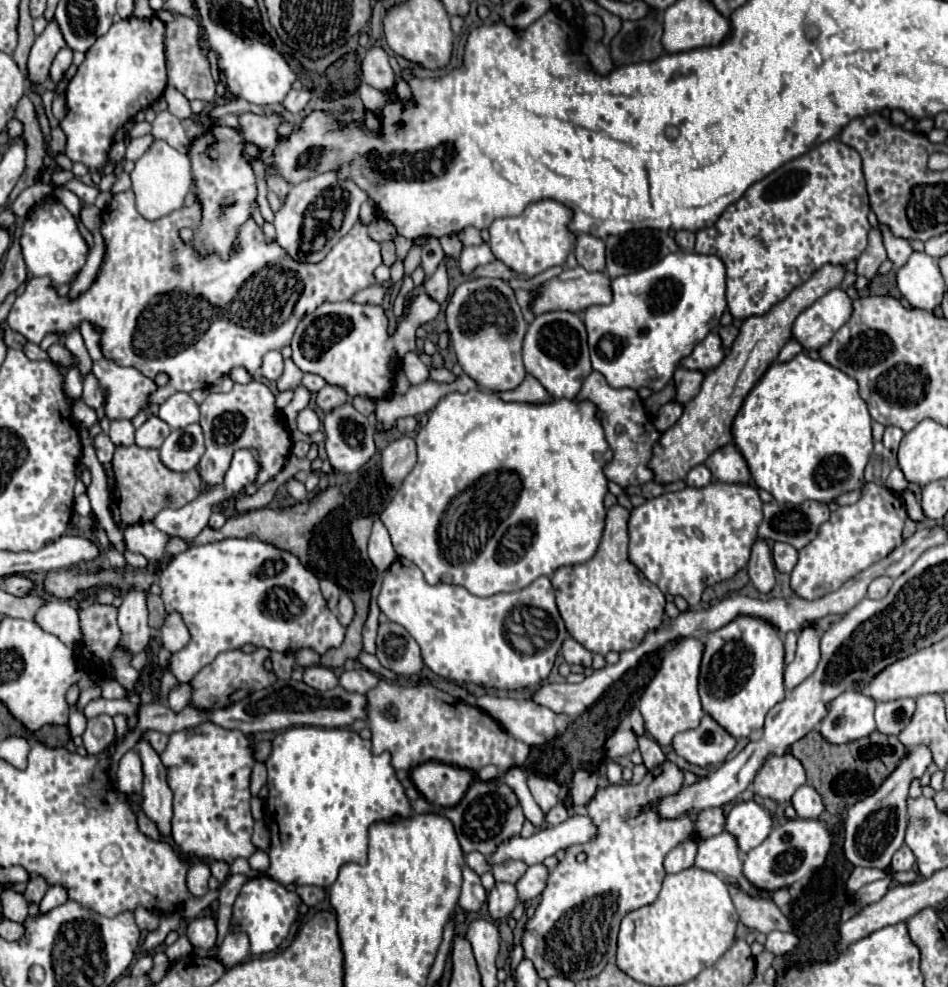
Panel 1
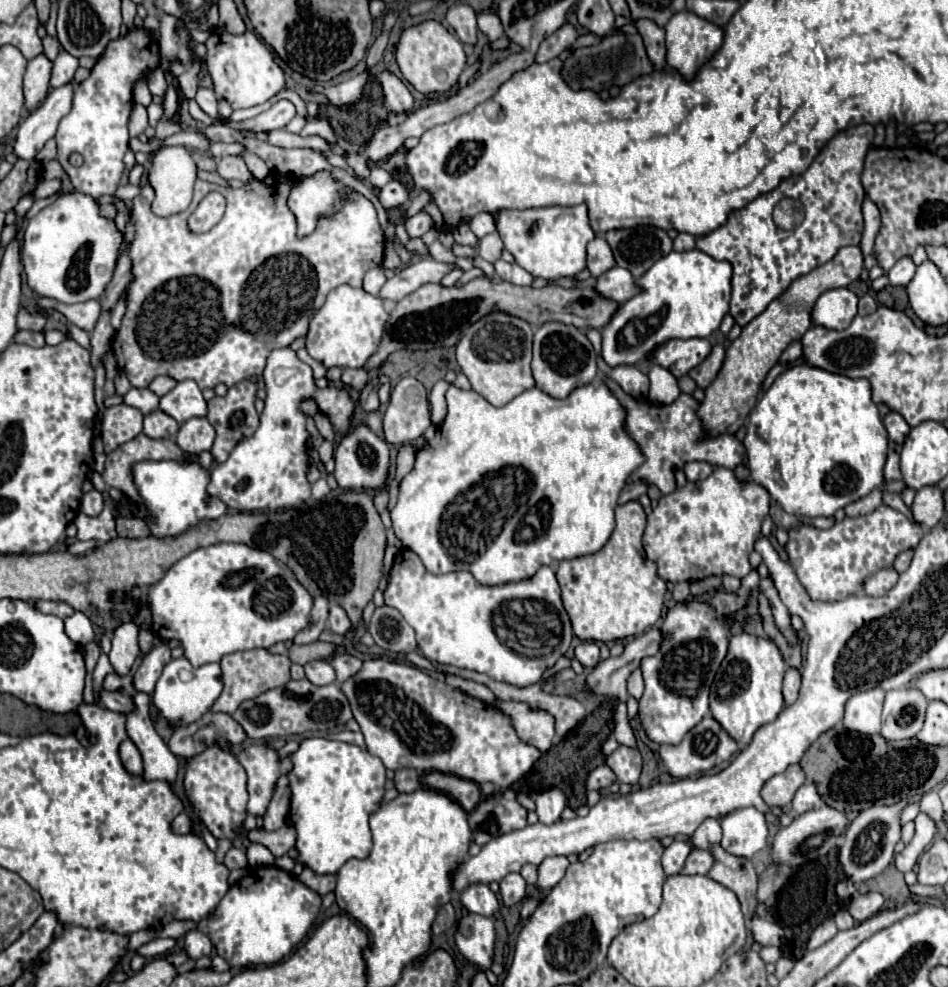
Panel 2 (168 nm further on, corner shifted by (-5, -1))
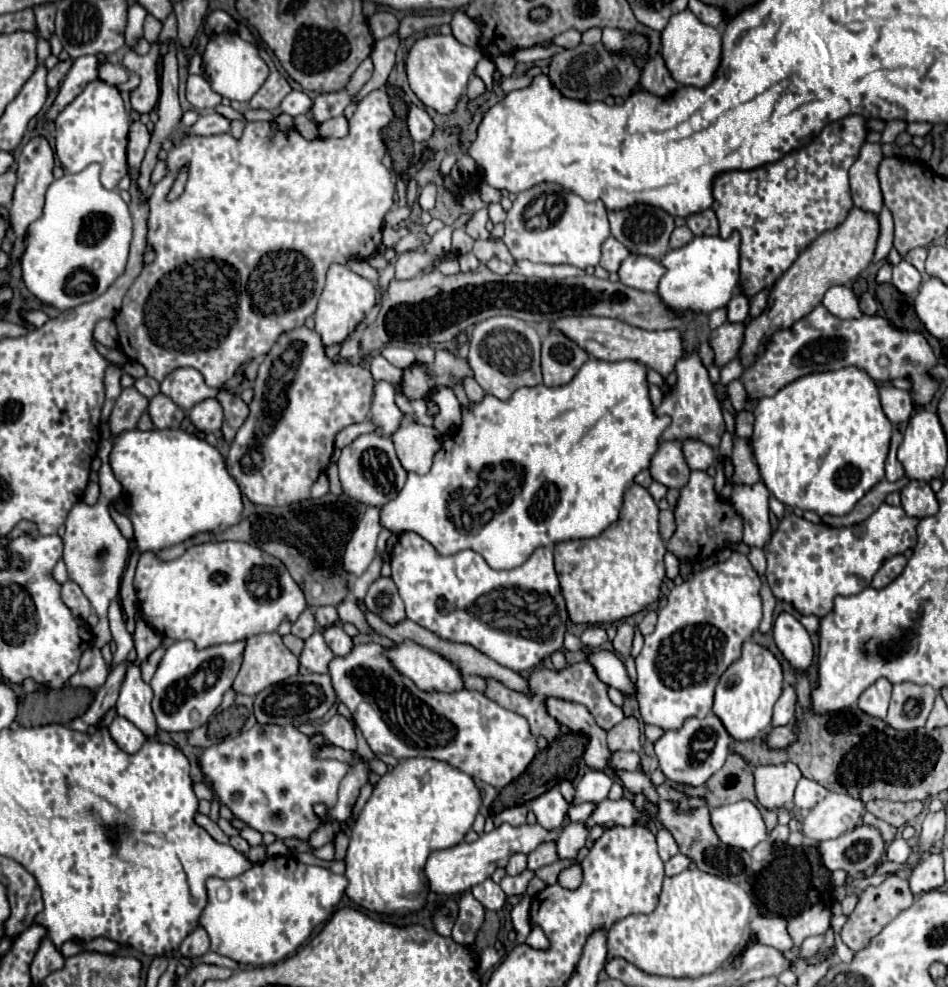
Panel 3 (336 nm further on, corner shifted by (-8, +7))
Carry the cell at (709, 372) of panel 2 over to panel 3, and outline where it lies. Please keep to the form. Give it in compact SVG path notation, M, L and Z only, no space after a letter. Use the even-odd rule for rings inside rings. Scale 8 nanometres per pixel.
M725 322L711 332L709 342L715 350L715 364L719 368L739 354L743 346L743 332L745 332L745 324L735 324L735 322Z

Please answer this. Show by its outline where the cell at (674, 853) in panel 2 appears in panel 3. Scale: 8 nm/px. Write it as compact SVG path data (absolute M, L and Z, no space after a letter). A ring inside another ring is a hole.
M659 828L659 832L657 832L657 846L659 846L659 856L661 856L665 862L679 852L675 838L673 838L665 828Z

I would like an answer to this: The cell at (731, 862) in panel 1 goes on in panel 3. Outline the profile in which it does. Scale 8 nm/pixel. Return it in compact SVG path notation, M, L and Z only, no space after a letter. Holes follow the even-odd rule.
M675 854L673 858L669 858L669 860L665 862L665 876L675 876L675 874L687 870L687 868L689 868L689 862L691 862L691 860L689 860L687 856Z

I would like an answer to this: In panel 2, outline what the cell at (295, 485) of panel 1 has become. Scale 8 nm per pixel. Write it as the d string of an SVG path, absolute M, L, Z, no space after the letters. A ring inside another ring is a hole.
M292 348L272 350L264 368L266 382L266 408L260 414L260 428L254 436L238 442L232 450L230 458L222 464L216 464L210 472L208 494L212 498L222 500L228 508L236 508L240 512L254 510L278 510L284 506L300 506L312 498L310 484L306 480L308 470L308 432L306 432L306 416L298 410L298 402L302 398L318 398L320 410L330 418L332 426L340 432L348 432L350 414L354 410L354 402L350 400L344 388L328 386L318 390L314 386L312 370L304 362L298 360Z

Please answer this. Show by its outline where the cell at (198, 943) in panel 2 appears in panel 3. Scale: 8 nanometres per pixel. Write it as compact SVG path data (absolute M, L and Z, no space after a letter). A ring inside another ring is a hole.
M199 926L197 930L193 930L179 948L181 956L185 958L201 958L205 952L209 952L209 936L205 934L205 930Z

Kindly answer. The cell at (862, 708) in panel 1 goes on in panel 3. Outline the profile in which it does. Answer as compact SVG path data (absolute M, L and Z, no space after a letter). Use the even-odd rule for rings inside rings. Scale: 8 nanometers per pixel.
M879 678L871 688L867 688L859 696L859 708L869 716L885 718L889 700L891 700L891 682L887 678Z

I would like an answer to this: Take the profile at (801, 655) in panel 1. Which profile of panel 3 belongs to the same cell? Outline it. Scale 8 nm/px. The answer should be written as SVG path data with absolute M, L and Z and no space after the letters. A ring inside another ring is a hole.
M785 684L783 686L783 694L777 700L775 708L773 708L773 720L771 726L785 726L795 718L795 702L797 702L797 694L795 688Z

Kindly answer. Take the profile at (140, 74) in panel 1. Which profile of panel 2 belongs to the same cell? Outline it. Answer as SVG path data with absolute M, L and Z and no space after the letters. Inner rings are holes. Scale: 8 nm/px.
M132 28L118 36L96 60L90 76L74 88L72 110L60 120L56 132L58 162L68 172L72 184L92 198L112 194L118 188L124 172L124 154L128 150L128 118L134 106L134 84L146 78L160 66L160 50L154 36L144 28ZM78 152L84 158L80 168L70 164L70 154Z

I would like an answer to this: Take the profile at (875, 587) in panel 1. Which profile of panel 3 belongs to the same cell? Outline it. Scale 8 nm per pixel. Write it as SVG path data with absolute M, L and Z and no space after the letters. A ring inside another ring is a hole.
M903 554L889 558L889 560L877 570L871 586L873 586L873 588L885 588L887 584L891 584L891 582L901 574L901 570L905 568L905 564L907 564L907 558L905 558Z

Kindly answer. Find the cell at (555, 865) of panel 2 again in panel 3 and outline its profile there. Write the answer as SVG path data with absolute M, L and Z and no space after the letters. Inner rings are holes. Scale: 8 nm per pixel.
M567 822L557 840L559 858L573 860L579 854L579 850L585 846L587 836L589 836L589 828L585 826L585 822Z

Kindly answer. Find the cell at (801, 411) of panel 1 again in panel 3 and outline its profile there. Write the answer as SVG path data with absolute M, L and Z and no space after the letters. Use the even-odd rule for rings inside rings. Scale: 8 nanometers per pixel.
M849 366L837 372L803 376L787 384L773 398L761 398L755 408L755 432L751 438L761 478L777 500L819 516L843 516L885 478L883 468L889 454L891 422L881 408L877 384L867 372Z

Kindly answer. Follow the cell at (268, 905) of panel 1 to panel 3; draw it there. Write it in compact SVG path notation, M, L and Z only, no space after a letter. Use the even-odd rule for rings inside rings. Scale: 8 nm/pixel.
M269 856L267 860L259 862L257 866L253 866L251 870L247 870L237 878L231 880L209 878L207 880L209 900L201 914L199 924L207 930L213 952L227 956L239 964L251 966L275 964L293 954L311 936L311 932L333 914L345 892L345 886L347 886L345 876L337 876L323 866L301 864L293 856Z

